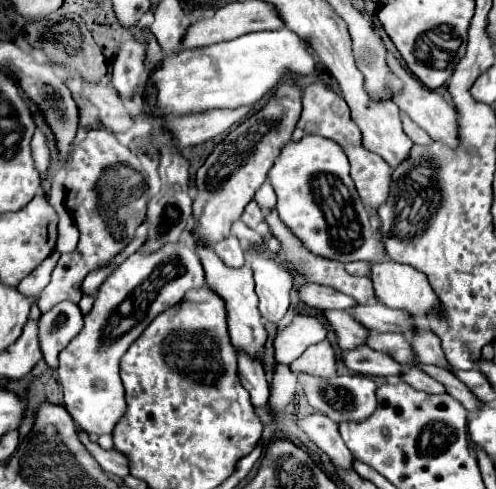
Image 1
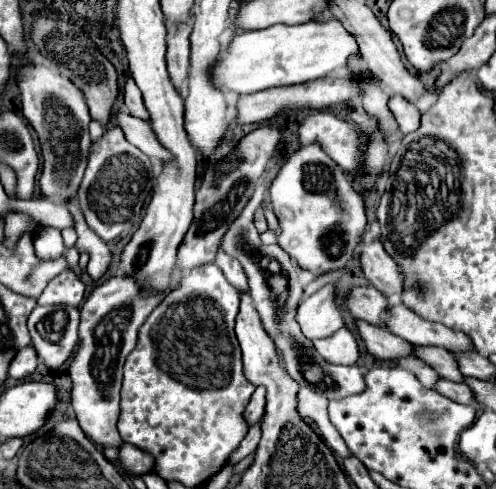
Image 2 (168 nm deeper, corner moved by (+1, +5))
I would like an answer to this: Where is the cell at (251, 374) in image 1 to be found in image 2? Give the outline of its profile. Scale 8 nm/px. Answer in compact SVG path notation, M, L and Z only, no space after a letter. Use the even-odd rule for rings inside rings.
M258 386L256 392L252 394L248 406L246 406L246 412L244 412L246 422L248 424L258 422L264 416L264 406L266 406L266 388L264 386Z

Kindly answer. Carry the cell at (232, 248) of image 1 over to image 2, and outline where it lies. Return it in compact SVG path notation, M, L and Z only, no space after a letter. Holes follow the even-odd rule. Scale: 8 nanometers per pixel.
M220 248L218 254L216 254L214 264L224 272L226 280L228 280L238 292L246 292L246 290L248 290L248 280L246 280L244 270L242 270L242 266L240 266L240 262L238 262L236 258L228 256L228 254Z

